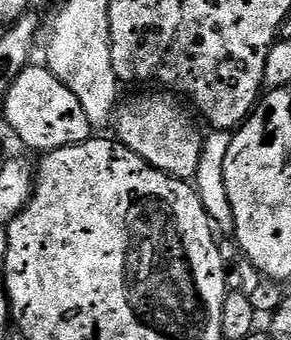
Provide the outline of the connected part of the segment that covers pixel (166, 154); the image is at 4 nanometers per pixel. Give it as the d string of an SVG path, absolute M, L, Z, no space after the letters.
M154 92L158 93L146 93L143 97L134 97L127 105L125 102L117 110L117 140L129 147L136 155L140 155L140 159L164 171L170 177L192 179L200 167L204 140L203 134L201 132L198 134L199 122L192 116L191 110L173 92Z

